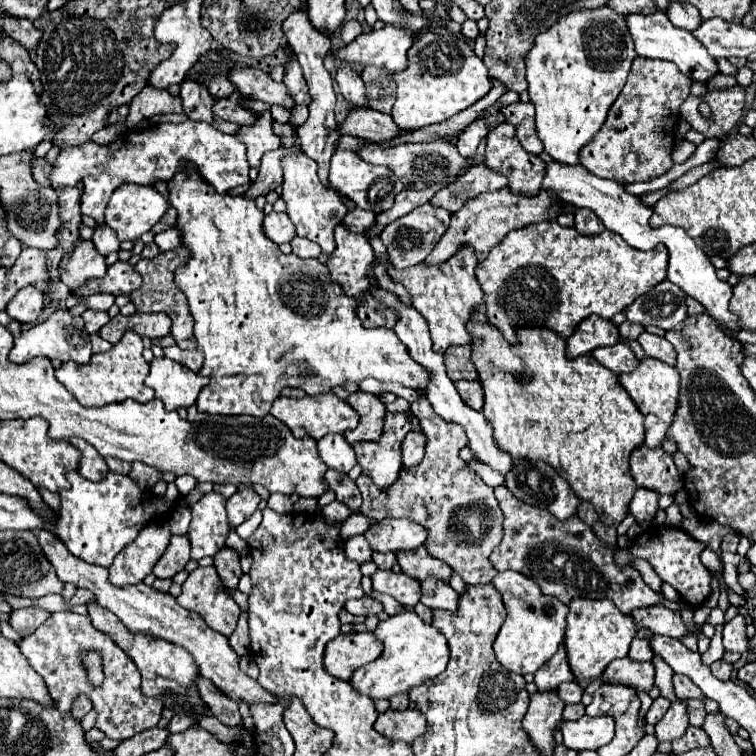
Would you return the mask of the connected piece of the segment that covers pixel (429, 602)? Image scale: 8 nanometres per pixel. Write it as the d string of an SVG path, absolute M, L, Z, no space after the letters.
M428 578L422 582L422 604L432 610L458 610L460 596L450 588L448 582L440 582L436 578Z

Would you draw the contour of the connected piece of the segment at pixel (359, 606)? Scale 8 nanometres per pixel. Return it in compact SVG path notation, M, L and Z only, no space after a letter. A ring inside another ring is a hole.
M364 596L360 600L348 600L346 602L346 610L350 614L356 616L372 616L372 614L380 614L382 612L382 604L370 596Z

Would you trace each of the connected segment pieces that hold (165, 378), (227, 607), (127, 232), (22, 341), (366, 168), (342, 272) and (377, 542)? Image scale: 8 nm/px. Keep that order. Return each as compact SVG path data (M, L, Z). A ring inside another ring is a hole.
M154 358L146 378L146 386L154 390L168 412L192 406L206 384L206 378L168 358Z
M198 566L194 572L190 572L176 602L188 610L202 614L206 624L224 636L230 636L234 632L240 616L238 604L222 590L222 582L214 566Z
M126 184L114 190L106 206L106 224L120 240L136 240L168 210L166 198L154 186Z
M54 312L44 322L24 330L16 338L14 348L10 350L10 360L16 362L16 364L26 364L26 362L30 362L32 358L38 358L38 356L46 356L50 360L58 358L62 362L74 360L78 364L88 364L90 356L92 356L92 346L90 346L88 334L84 332L82 320L80 318L72 318L68 312Z
M336 150L334 152L332 166L330 166L330 178L328 180L330 180L330 186L334 190L338 190L340 194L344 194L350 200L354 200L358 208L372 210L376 214L386 212L394 204L396 194L400 194L404 190L404 184L396 178L396 174L392 170L386 170L386 166L368 164L356 152L350 152L350 150ZM376 182L378 182L378 190L372 190Z
M346 224L336 226L334 238L336 250L326 260L330 276L346 294L360 298L360 294L372 286L368 280L370 264L374 260L372 246L364 234L350 232Z
M390 518L390 522L380 520L372 524L364 532L364 538L376 552L400 552L422 546L426 540L426 530L412 520Z

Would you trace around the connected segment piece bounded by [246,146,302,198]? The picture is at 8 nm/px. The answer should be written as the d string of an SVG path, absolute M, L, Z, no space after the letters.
M296 146L294 148L278 148L278 150L272 150L272 152L266 152L262 156L262 166L260 166L260 174L258 178L254 180L254 184L250 186L250 190L246 192L246 196L250 198L256 198L260 194L268 194L270 190L274 190L276 186L282 184L282 166L280 166L280 160L286 156L286 154L298 154L302 150L298 150Z

